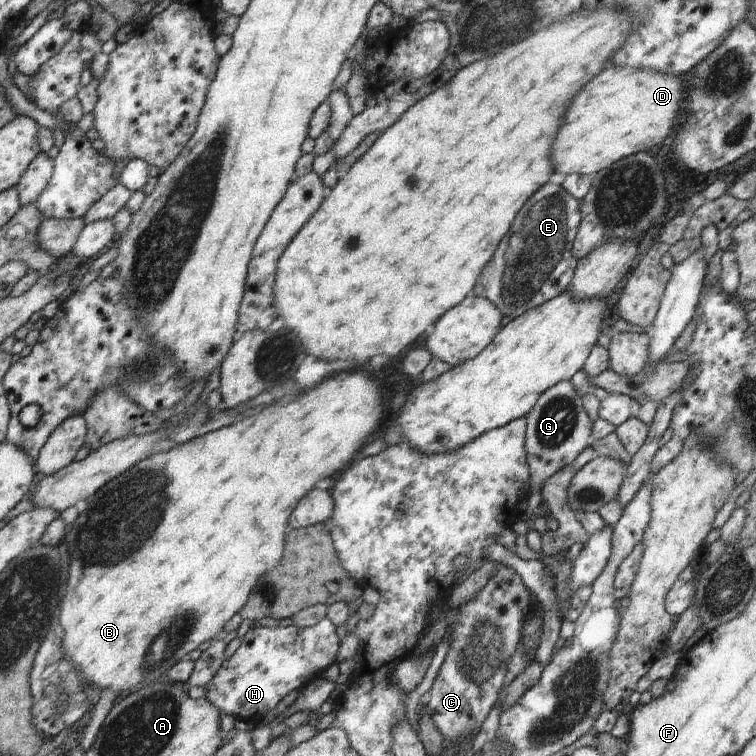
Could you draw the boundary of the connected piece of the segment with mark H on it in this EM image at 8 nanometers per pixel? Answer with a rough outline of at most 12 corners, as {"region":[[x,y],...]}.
{"region":[[328,617],[255,627],[204,686],[223,716],[261,722],[336,661]]}

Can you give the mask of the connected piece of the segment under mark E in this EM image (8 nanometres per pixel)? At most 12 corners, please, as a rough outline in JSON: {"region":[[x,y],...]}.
{"region":[[556,180],[516,214],[482,269],[514,319],[562,294],[581,201]]}

